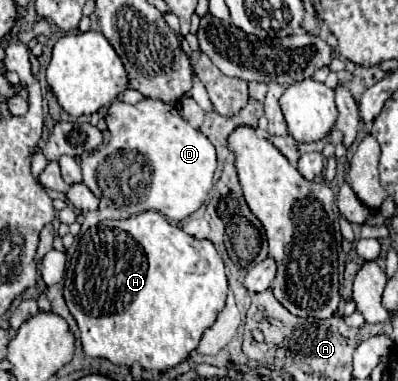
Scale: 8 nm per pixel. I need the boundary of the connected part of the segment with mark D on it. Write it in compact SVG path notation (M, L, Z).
M152 98L134 106L116 100L108 108L106 124L110 142L104 150L94 150L80 162L84 184L100 200L128 214L158 210L176 222L202 206L212 188L216 150L202 132L180 116L178 108Z

